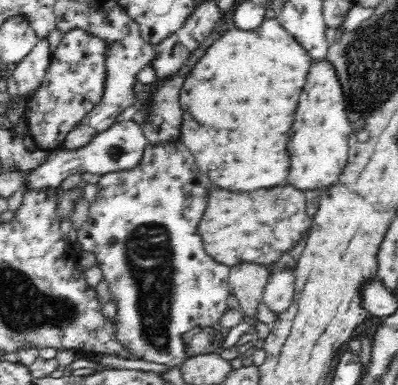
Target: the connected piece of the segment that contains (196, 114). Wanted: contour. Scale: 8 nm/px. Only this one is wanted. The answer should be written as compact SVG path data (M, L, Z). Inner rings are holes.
M265 18L262 24L258 28L254 28L254 30L242 30L236 26L232 27L230 31L224 33L222 38L214 41L214 44L206 50L206 54L201 58L202 60L196 66L193 66L194 70L190 71L190 76L186 78L180 91L180 104L182 112L184 112L180 139L194 155L198 169L206 174L211 182L216 184L216 188L220 189L228 188L228 190L246 192L246 190L256 190L256 188L268 188L272 184L276 186L278 182L284 184L284 180L288 176L288 166L290 166L290 158L288 158L288 152L286 152L288 130L294 124L294 114L296 114L296 108L298 108L298 96L302 92L302 86L304 86L306 76L308 76L310 64L313 63L312 59L310 56L306 56L304 47L285 28L282 28L282 25L275 18Z

